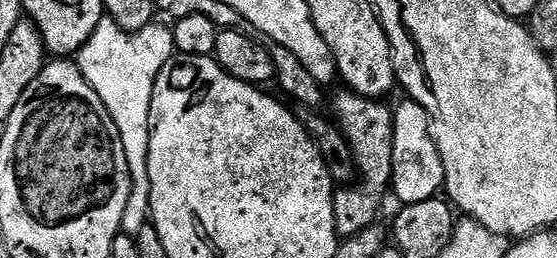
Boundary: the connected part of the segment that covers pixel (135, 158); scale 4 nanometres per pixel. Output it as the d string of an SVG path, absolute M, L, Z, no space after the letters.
M106 17L93 29L89 41L77 53L77 66L89 85L101 97L125 149L125 161L129 164L131 189L125 207L120 230L122 234L134 236L141 231L150 216L149 197L149 133L151 132L151 102L157 73L176 54L175 33L170 26L162 27L153 21L139 31L121 29Z

